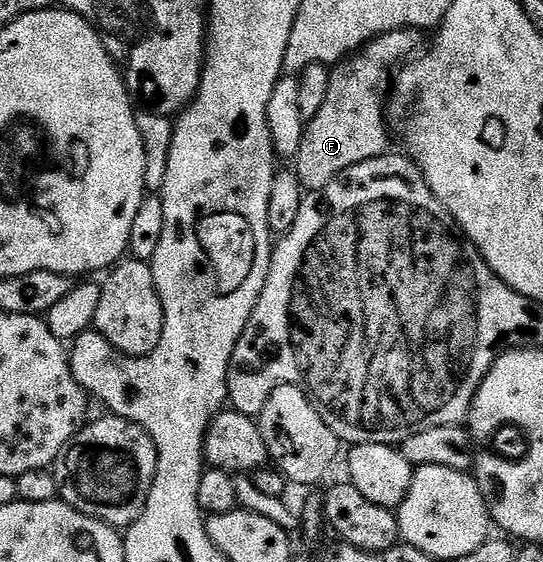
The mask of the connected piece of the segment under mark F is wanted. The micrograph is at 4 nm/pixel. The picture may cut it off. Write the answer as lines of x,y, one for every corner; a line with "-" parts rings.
407,28
382,32
330,71
323,110
306,123
303,142
295,157
296,174
306,189
320,190
343,170
386,155
389,132
385,129
387,108
383,98
390,95
395,73
418,51
421,36
420,31

